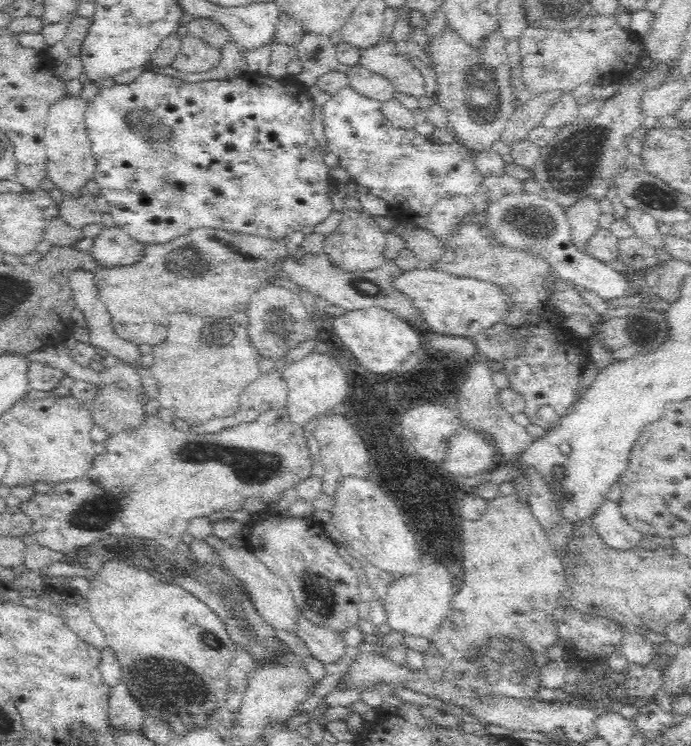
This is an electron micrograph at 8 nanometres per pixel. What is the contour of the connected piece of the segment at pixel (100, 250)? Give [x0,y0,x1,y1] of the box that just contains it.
[88,225,144,268]

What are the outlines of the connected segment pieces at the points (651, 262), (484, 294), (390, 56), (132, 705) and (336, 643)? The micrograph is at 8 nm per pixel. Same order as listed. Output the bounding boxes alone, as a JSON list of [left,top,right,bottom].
[[618,234,670,271],[392,265,507,338],[359,42,426,98],[109,678,147,730],[294,615,348,663]]

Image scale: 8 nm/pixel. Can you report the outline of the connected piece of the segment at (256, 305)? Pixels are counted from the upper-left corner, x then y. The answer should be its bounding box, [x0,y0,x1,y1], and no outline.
[247,283,317,358]

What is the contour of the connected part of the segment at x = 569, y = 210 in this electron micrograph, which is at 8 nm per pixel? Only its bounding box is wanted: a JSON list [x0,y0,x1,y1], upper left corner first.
[565,196,600,248]

